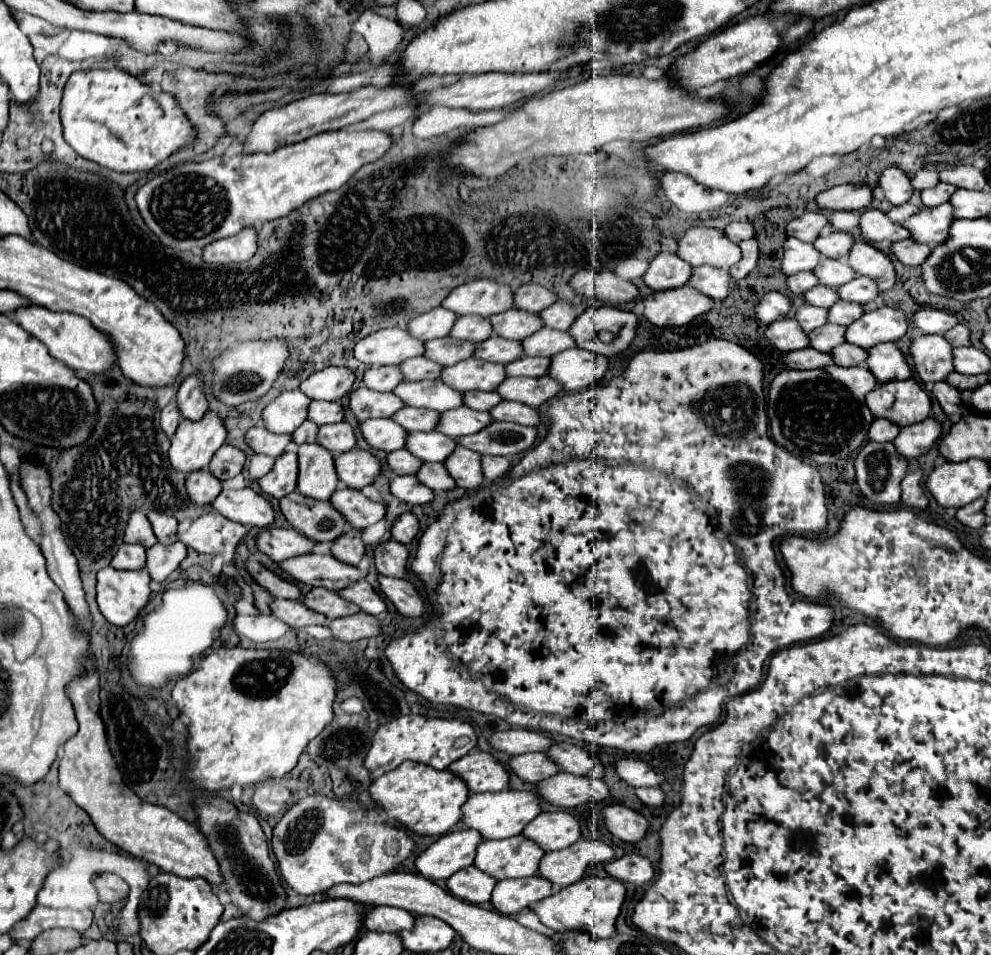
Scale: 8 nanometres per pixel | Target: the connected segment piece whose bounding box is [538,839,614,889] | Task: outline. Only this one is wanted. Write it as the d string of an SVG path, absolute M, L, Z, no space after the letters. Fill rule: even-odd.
M578 839L574 845L546 853L540 861L538 873L552 881L556 889L572 885L582 879L586 869L614 859L614 849L596 839Z

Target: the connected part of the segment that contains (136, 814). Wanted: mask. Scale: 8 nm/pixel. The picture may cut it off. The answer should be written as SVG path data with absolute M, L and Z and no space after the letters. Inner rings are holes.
M90 665L84 677L68 685L68 697L76 709L80 729L64 745L64 757L60 761L60 787L90 815L98 833L122 851L180 877L204 877L212 885L222 883L218 863L208 849L204 835L200 835L194 825L164 807L154 807L152 803L142 801L134 791L124 787L122 775L106 743L104 723L98 713L98 691L98 673Z

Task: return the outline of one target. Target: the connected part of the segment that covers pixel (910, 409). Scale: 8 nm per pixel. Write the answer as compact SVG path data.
M912 377L876 385L866 395L866 405L876 417L886 417L900 427L918 423L930 415L930 397Z

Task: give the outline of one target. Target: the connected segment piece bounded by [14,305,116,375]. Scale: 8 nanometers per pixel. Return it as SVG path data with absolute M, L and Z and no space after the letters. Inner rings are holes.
M34 305L24 307L14 313L14 321L24 327L30 335L34 335L38 341L42 341L48 347L48 353L68 365L70 369L84 371L90 375L104 375L104 371L110 371L116 365L116 351L112 351L112 343L108 343L108 335L104 331L96 331L88 319L80 315L70 313L54 313L46 307ZM68 335L68 337L66 337Z

